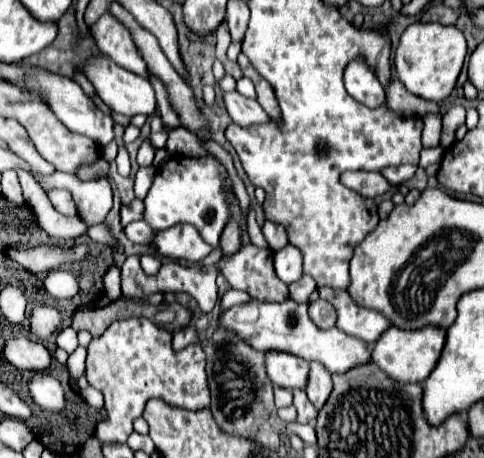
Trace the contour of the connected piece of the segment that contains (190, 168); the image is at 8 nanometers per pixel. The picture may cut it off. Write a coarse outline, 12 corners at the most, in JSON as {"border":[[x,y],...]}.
{"border":[[175,156],[157,170],[143,220],[193,224],[217,248],[229,210],[217,158]]}

